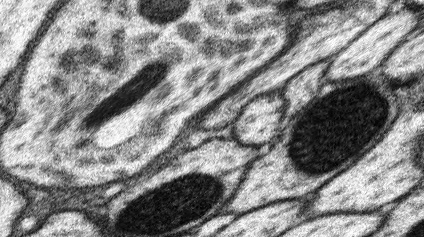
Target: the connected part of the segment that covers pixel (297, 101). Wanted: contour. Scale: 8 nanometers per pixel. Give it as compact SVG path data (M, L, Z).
M332 58L319 60L311 67L302 69L295 74L283 87L286 106L282 115L283 126L301 111L317 95L322 86L322 75L329 67Z

